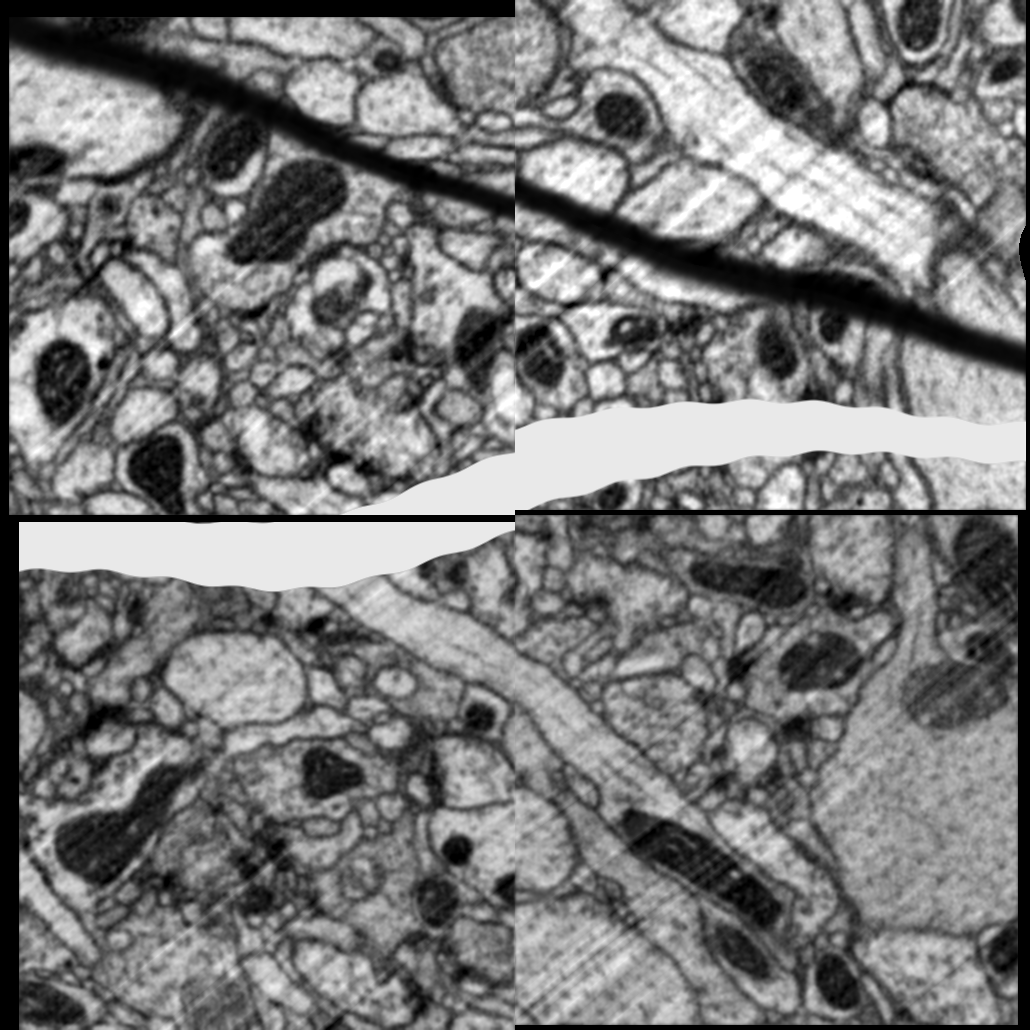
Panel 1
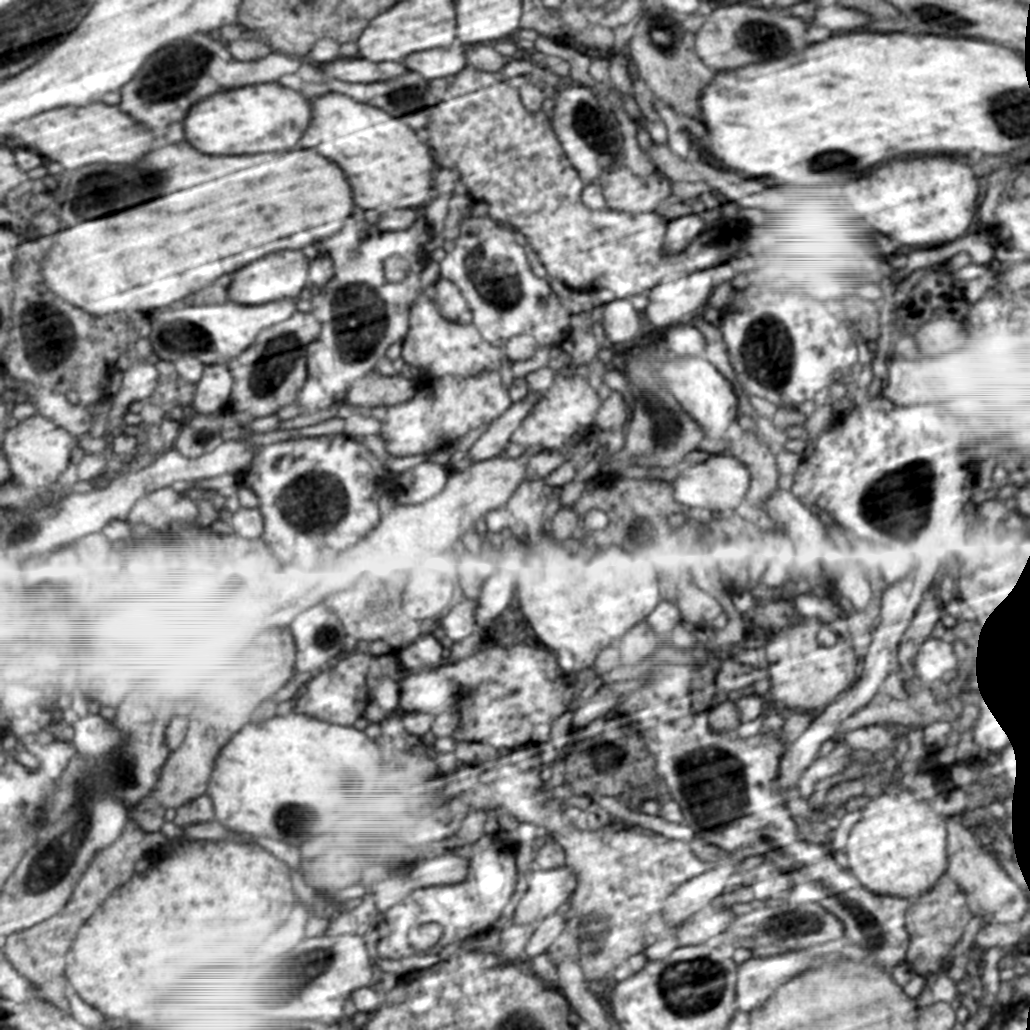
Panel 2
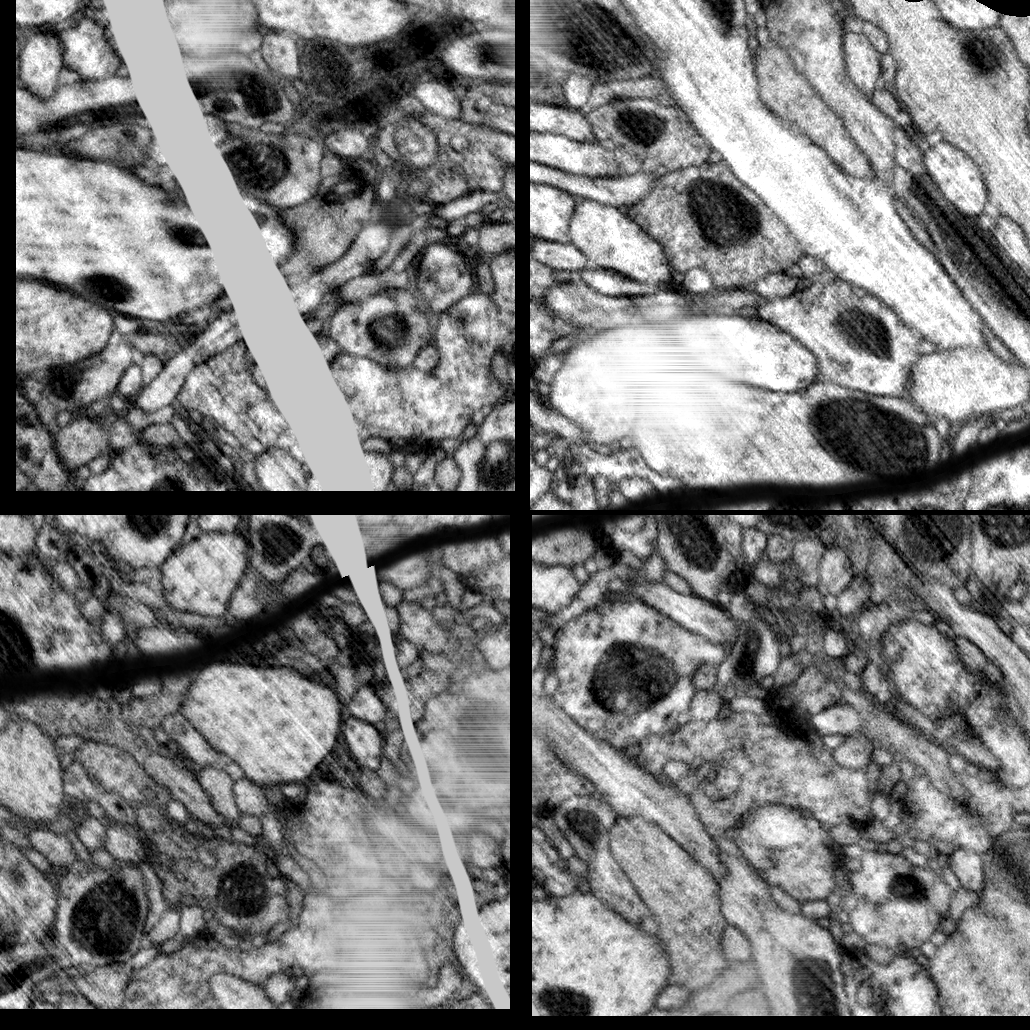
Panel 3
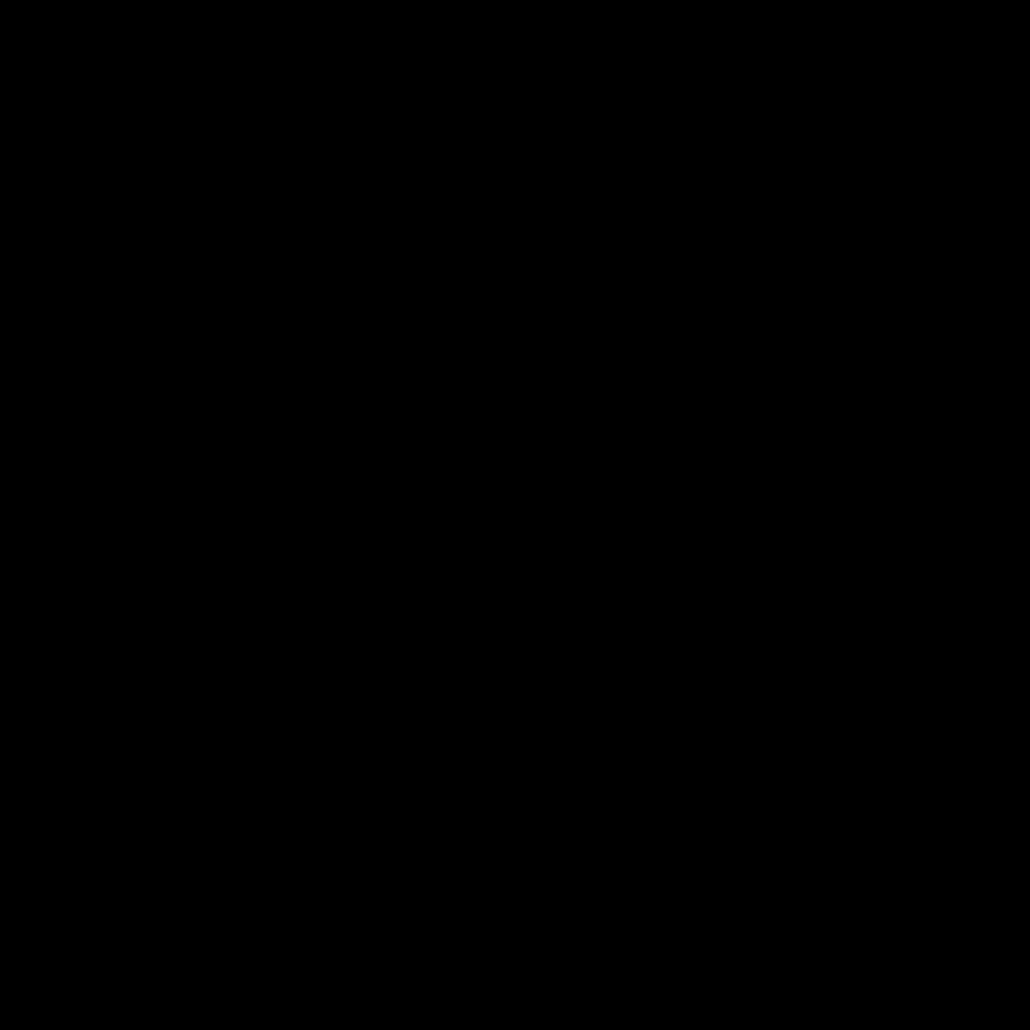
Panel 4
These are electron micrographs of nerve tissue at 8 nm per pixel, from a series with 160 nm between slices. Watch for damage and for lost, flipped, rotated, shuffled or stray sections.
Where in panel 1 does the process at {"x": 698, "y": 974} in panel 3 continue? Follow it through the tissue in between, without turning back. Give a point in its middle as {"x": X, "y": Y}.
{"x": 667, "y": 913}

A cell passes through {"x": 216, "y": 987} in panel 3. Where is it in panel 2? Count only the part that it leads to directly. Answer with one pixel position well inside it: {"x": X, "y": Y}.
{"x": 547, "y": 891}

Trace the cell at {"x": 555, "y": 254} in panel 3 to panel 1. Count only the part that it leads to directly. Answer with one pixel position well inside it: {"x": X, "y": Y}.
{"x": 424, "y": 147}

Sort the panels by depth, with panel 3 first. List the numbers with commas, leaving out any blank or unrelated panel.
3, 2, 1

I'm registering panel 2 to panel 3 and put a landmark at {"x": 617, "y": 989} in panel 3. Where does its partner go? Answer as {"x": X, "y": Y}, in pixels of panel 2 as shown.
{"x": 264, "y": 801}

